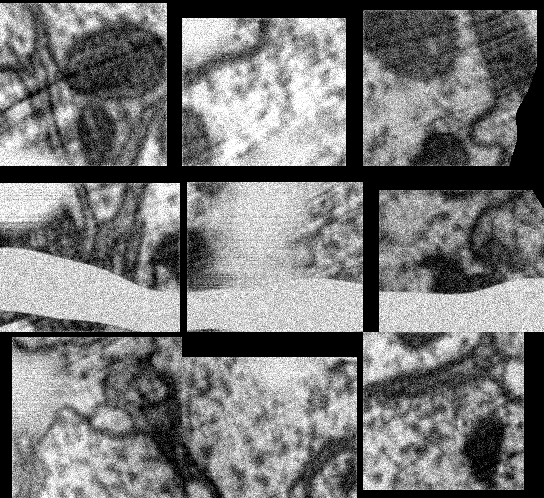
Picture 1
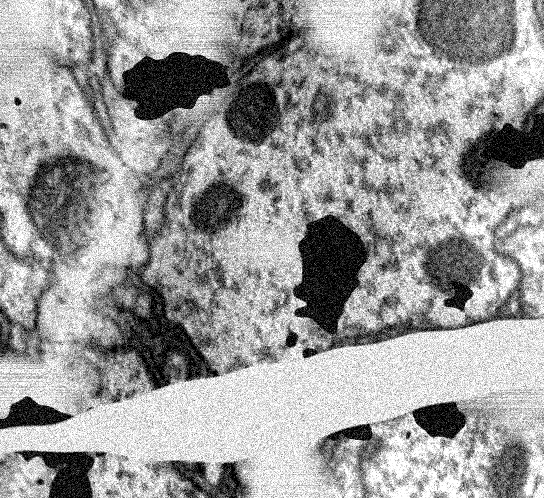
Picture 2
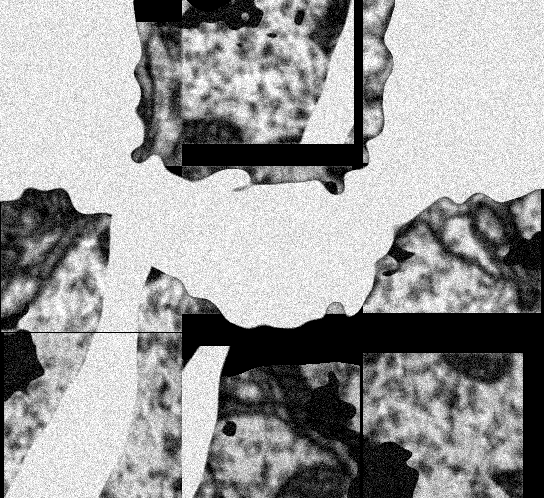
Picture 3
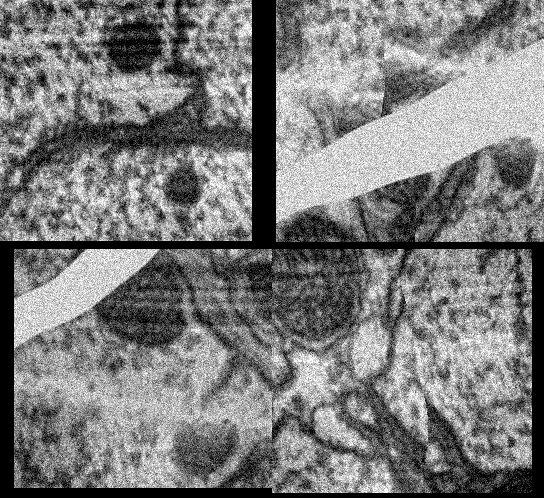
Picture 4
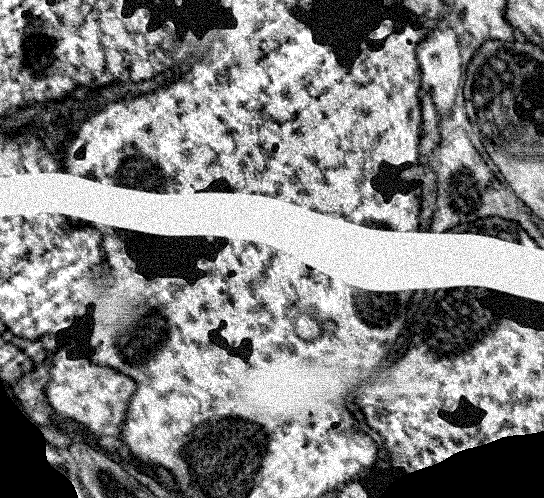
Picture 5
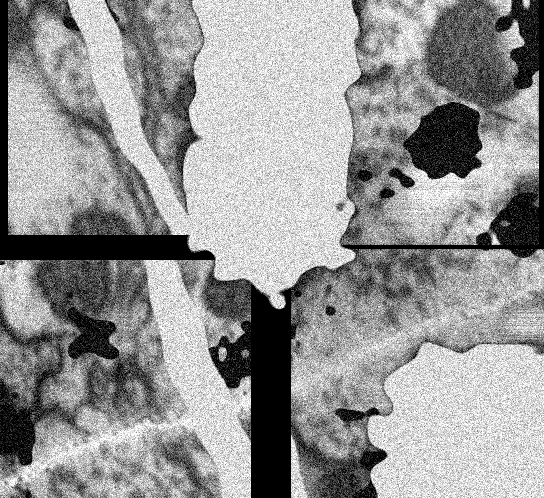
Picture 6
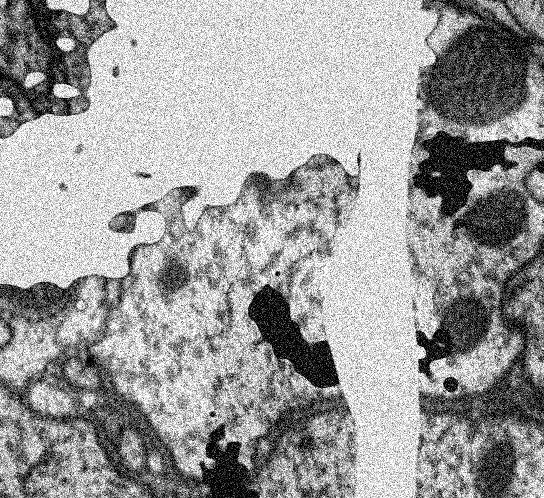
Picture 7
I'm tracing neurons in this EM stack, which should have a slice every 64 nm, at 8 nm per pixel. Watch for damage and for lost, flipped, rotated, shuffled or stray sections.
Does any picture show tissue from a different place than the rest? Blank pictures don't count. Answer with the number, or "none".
none

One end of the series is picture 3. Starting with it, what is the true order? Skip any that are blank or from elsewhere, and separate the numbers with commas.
3, 4, 5, 7, 2, 1, 6

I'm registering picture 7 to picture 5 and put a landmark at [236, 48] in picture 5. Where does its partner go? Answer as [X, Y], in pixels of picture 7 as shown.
[256, 409]

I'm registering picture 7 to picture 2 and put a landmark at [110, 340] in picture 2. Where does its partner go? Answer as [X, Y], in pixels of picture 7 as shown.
[64, 411]

